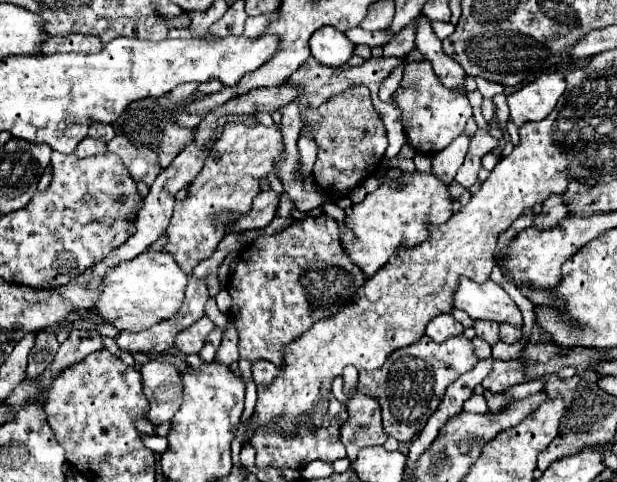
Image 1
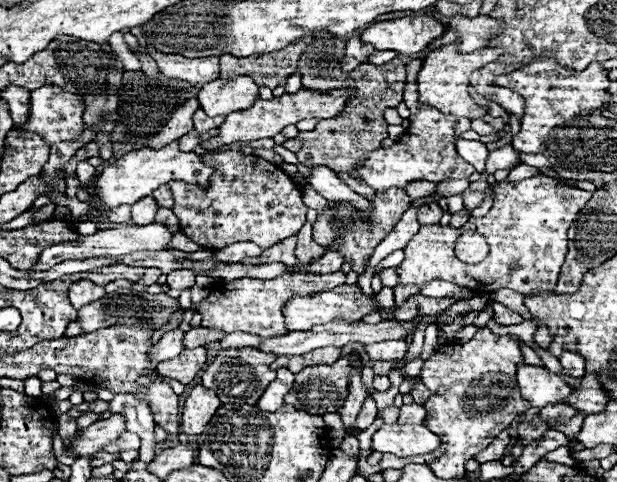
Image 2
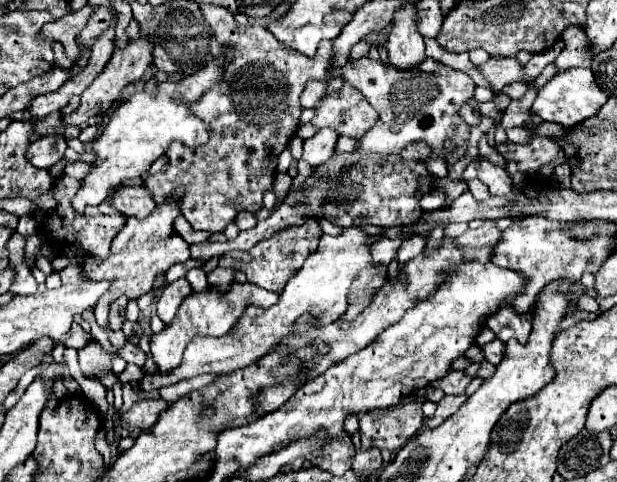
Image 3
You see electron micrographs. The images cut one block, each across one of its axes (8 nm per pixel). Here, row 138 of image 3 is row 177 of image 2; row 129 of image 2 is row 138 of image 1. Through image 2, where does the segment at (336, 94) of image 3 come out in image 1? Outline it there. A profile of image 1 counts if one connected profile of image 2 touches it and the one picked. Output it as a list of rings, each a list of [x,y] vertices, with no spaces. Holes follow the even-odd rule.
[[[352,86],[338,96],[332,96],[316,110],[304,110],[304,122],[314,124],[314,140],[318,142],[318,160],[314,164],[314,180],[328,196],[348,194],[364,180],[374,176],[382,164],[388,144],[382,144],[384,124],[372,108],[370,90]]]

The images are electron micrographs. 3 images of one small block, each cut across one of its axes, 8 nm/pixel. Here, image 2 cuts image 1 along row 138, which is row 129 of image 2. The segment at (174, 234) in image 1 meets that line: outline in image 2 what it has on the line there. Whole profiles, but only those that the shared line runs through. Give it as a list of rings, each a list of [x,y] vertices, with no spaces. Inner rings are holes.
[[[338,88],[336,92],[330,94],[318,94],[318,92],[308,92],[308,90],[300,90],[296,94],[284,94],[280,98],[272,98],[272,100],[256,100],[254,106],[250,106],[244,112],[232,112],[226,116],[224,124],[218,128],[218,136],[212,136],[208,140],[202,140],[200,146],[204,150],[216,150],[220,146],[232,144],[232,142],[252,142],[252,140],[260,140],[260,138],[272,138],[276,136],[282,128],[286,128],[288,124],[296,124],[304,118],[332,118],[338,116],[340,110],[344,110],[350,94],[354,92],[354,88]]]

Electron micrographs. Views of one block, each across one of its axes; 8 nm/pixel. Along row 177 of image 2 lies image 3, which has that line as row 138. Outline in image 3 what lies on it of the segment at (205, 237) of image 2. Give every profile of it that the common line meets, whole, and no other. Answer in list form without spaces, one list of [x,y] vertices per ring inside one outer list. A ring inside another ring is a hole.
[[[200,4],[200,10],[218,42],[236,48],[236,58],[226,66],[224,80],[192,106],[194,114],[210,128],[210,142],[196,148],[174,142],[166,150],[166,156],[170,158],[168,170],[152,174],[146,180],[146,186],[156,202],[164,202],[178,186],[186,186],[186,194],[180,200],[182,216],[194,230],[217,233],[224,230],[240,210],[256,214],[262,208],[262,194],[272,186],[278,154],[298,126],[302,112],[298,98],[306,80],[324,80],[328,76],[332,42],[320,42],[316,56],[304,58],[304,54],[296,54],[296,50],[288,50],[288,46],[280,44],[260,24],[240,28],[234,14],[222,6]]]

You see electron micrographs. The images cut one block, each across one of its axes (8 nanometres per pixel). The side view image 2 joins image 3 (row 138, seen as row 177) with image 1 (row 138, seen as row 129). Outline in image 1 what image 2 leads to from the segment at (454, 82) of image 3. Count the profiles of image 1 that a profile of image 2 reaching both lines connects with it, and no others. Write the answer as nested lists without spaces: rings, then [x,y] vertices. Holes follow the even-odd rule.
[[[410,62],[404,68],[404,78],[392,98],[402,110],[404,132],[410,144],[416,148],[416,152],[422,152],[428,156],[434,156],[446,146],[450,146],[452,140],[460,136],[467,121],[473,116],[468,98],[442,86],[430,62]]]

